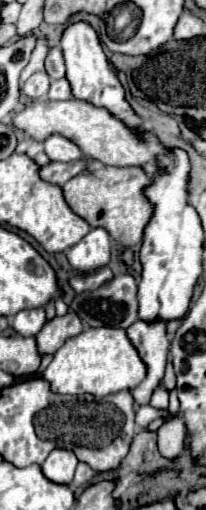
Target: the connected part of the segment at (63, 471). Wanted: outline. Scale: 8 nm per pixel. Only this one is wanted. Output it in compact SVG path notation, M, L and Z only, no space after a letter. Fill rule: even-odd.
M53 450L47 460L43 462L41 470L43 476L55 484L71 484L73 480L73 472L77 466L77 458L73 452L69 450Z

